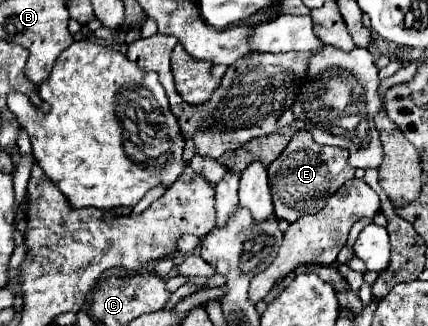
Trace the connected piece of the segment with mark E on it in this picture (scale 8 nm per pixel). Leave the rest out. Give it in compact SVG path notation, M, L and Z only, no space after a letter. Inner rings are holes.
M305 130L295 132L281 156L267 168L277 218L295 222L303 214L315 214L321 210L333 192L355 178L355 168L347 162L347 158L347 150L315 144L315 140Z

